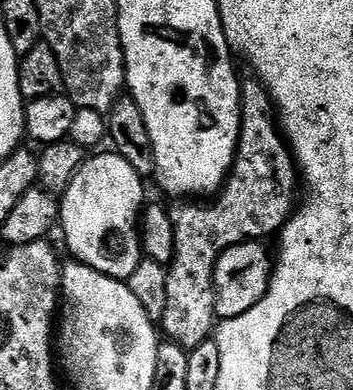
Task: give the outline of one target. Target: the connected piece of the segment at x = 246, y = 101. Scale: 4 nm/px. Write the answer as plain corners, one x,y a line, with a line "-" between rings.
245,78
240,84
240,140
236,146
236,159
232,162
228,179
220,188
214,201
205,202
208,203
205,207
200,204
203,203
200,201
184,201
171,208
174,225
174,258
167,264
166,311
158,320
159,330
165,340
177,343
185,351
192,353
198,345
202,345
202,341
210,338
218,319
216,286
212,278
220,255
239,243
264,241
267,240
267,235
275,236
281,231
298,206
296,183
298,187
298,168
285,136
278,126
272,98
259,79

